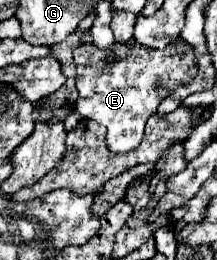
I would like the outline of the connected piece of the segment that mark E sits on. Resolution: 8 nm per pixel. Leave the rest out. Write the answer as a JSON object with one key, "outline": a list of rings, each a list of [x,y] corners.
{"outline":[[[180,38],[166,46],[164,50],[150,50],[138,44],[114,44],[112,48],[112,64],[104,68],[100,58],[106,52],[92,48],[88,42],[74,50],[74,62],[78,70],[76,88],[78,88],[78,102],[76,112],[82,118],[90,118],[106,128],[106,146],[110,152],[130,152],[138,142],[142,142],[144,124],[146,120],[158,110],[160,102],[184,86],[194,78],[196,58]]]}

